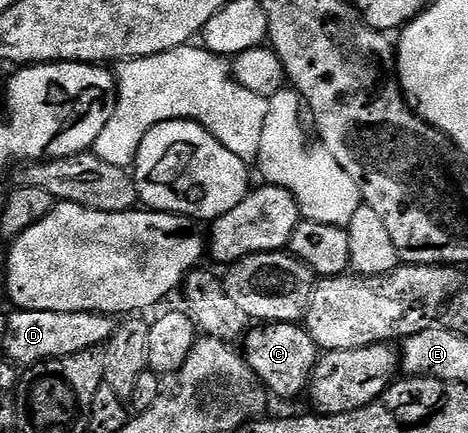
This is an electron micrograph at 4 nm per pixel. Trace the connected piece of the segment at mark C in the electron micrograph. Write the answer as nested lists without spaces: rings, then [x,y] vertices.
[[[270,323],[253,326],[245,334],[242,354],[252,372],[275,398],[277,395],[280,399],[296,399],[303,391],[305,394],[309,390],[318,348],[308,330],[300,323]]]

